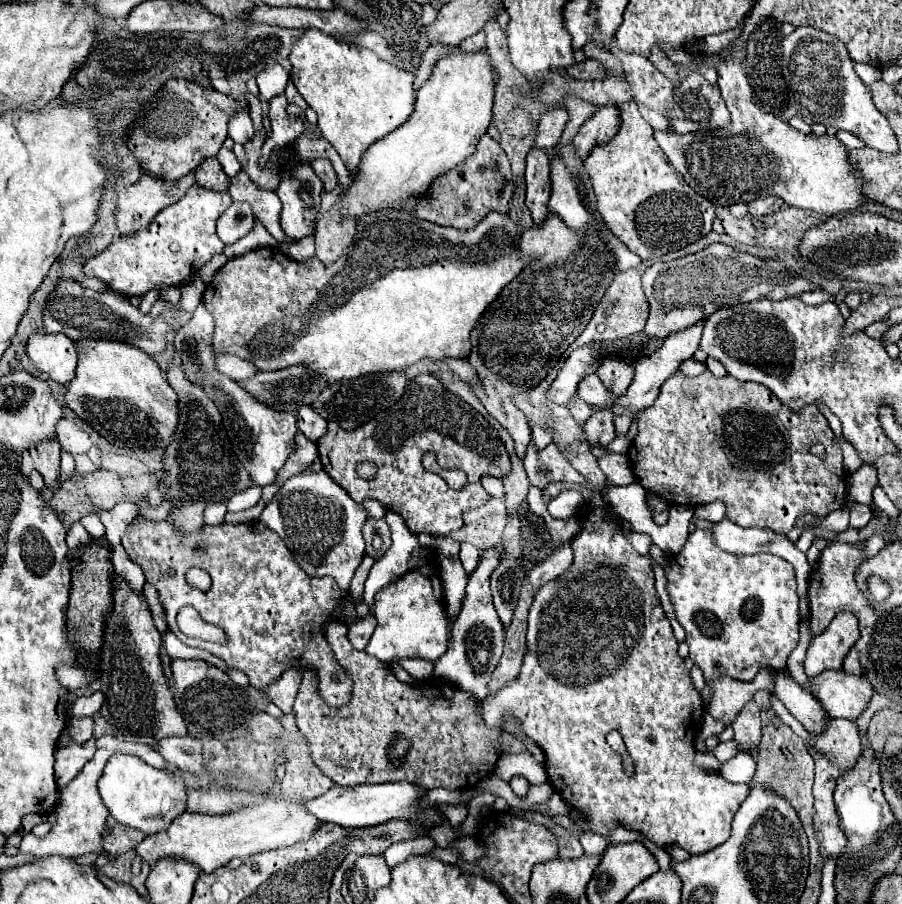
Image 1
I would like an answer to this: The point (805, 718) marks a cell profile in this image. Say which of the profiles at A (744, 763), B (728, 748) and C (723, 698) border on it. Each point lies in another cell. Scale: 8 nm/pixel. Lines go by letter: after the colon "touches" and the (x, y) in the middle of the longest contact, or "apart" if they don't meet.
A: apart
B: apart
C: touches (774, 680)

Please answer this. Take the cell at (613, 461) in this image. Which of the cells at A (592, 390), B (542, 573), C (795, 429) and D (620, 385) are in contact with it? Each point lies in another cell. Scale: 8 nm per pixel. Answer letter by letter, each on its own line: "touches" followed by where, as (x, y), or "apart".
A: apart
B: apart
C: touches (631, 467)
D: apart

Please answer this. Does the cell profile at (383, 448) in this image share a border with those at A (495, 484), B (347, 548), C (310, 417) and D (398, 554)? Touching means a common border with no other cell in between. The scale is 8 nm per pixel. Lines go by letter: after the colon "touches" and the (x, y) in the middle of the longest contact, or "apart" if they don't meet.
A: touches (483, 486)
B: touches (341, 487)
C: touches (324, 433)
D: touches (403, 521)

